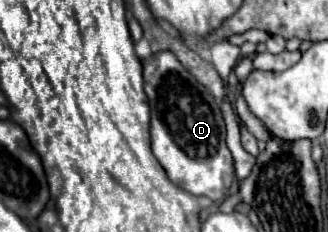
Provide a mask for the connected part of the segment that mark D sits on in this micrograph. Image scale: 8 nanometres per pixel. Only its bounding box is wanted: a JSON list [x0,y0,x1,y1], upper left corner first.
[142,52,234,200]

